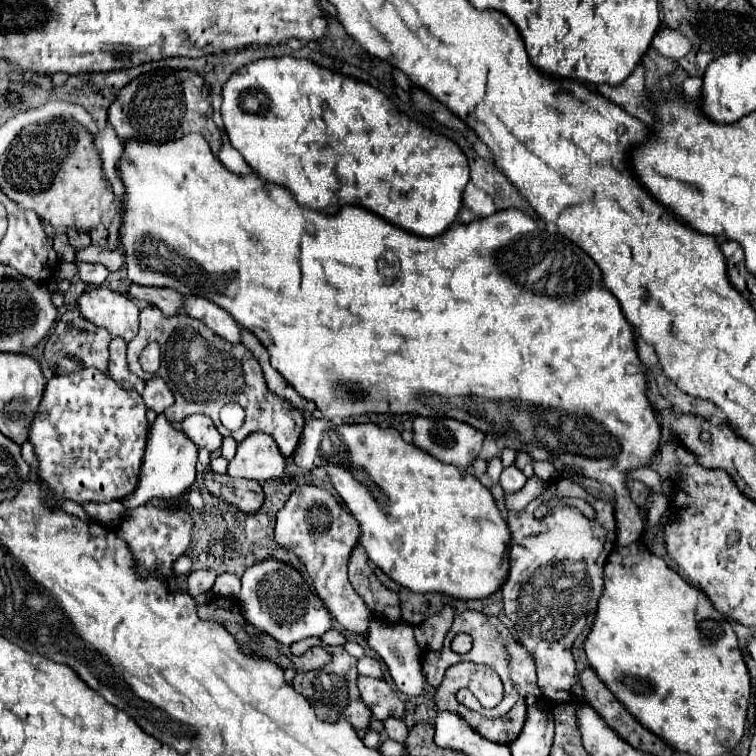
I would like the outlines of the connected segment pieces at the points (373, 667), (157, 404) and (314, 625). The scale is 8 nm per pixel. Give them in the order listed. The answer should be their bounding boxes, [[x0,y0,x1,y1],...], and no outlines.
[[357,657,383,679],[143,377,173,413],[239,557,333,645]]

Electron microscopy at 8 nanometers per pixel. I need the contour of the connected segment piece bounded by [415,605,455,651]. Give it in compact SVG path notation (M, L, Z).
M445 605L441 613L431 615L421 625L417 625L415 627L415 639L417 639L419 647L439 651L443 647L443 639L445 639L445 633L449 631L449 627L451 627L453 617L455 617L453 607Z

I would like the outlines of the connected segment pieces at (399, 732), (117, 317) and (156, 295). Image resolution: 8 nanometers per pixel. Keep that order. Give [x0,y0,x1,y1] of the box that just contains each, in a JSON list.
[[383,717,409,741],[77,287,139,343],[127,285,183,315]]

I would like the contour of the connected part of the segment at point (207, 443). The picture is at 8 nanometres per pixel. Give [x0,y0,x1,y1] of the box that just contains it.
[181,415,221,451]

